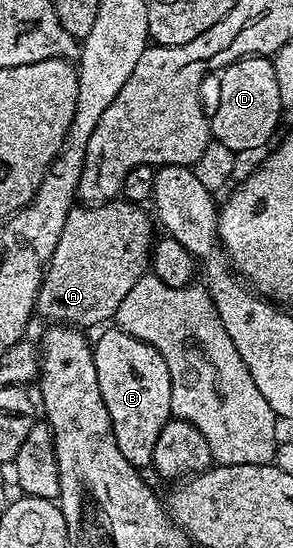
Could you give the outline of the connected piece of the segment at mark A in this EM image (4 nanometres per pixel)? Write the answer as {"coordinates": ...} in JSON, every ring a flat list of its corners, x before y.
{"coordinates":[[113,199,102,205,84,203,70,211,38,291,35,312,41,313,45,322,88,331,91,325,103,326,115,318,130,287,149,268,154,248,153,218,140,209,131,201]]}

